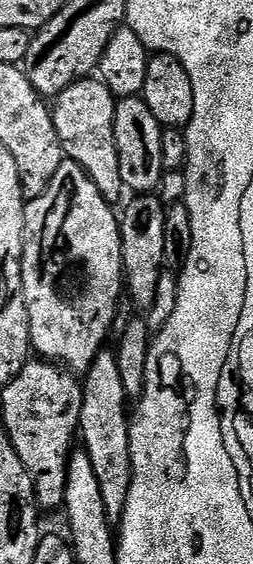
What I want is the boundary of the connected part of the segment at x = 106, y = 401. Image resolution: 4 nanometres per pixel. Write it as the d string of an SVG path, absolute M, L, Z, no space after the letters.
M105 349L92 363L82 379L84 400L80 418L79 438L94 465L98 487L102 489L102 505L106 505L109 521L116 525L124 516L126 497L130 497L132 484L132 458L130 457L130 400L126 385L122 385L122 372L118 369L115 350Z

